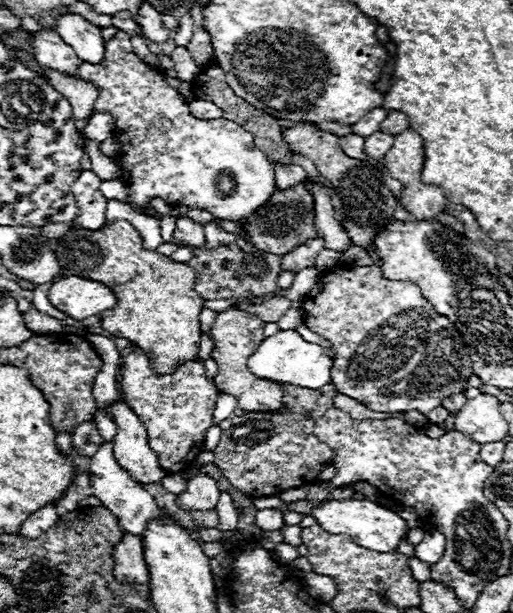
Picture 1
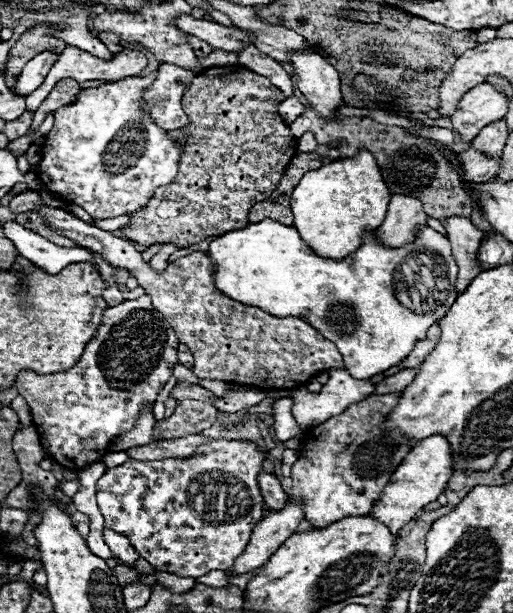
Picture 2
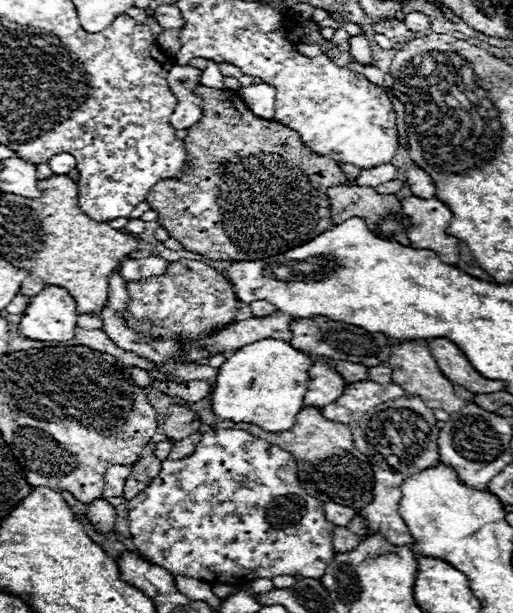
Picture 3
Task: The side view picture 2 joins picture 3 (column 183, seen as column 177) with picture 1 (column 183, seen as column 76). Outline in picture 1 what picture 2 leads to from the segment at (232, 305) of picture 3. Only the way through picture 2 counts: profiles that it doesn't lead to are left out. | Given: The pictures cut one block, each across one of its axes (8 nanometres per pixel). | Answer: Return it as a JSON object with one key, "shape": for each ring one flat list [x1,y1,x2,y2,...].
{"shape":[[178,218,176,230,174,230,174,242,190,246,190,248,202,248,206,244,204,226,196,224,190,218]]}

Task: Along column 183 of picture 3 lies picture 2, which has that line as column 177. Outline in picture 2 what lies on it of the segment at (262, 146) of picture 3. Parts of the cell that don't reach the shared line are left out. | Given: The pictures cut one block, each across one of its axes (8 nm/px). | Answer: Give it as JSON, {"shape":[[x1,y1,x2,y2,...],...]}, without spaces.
{"shape":[[240,64,200,72,192,80,188,92,182,96,182,108,190,118,190,124,182,130,190,138,178,140,182,146,178,176,172,184,156,188,152,202,140,212,132,214,130,224,122,228,126,238,142,246,178,244,180,248,186,248,202,242,208,236,220,236,228,230,244,228,248,224,248,212,252,204,268,200,278,186,284,168,296,154,296,138,290,134,288,124,278,116,278,104,284,98,286,96,264,76,258,76]]}

